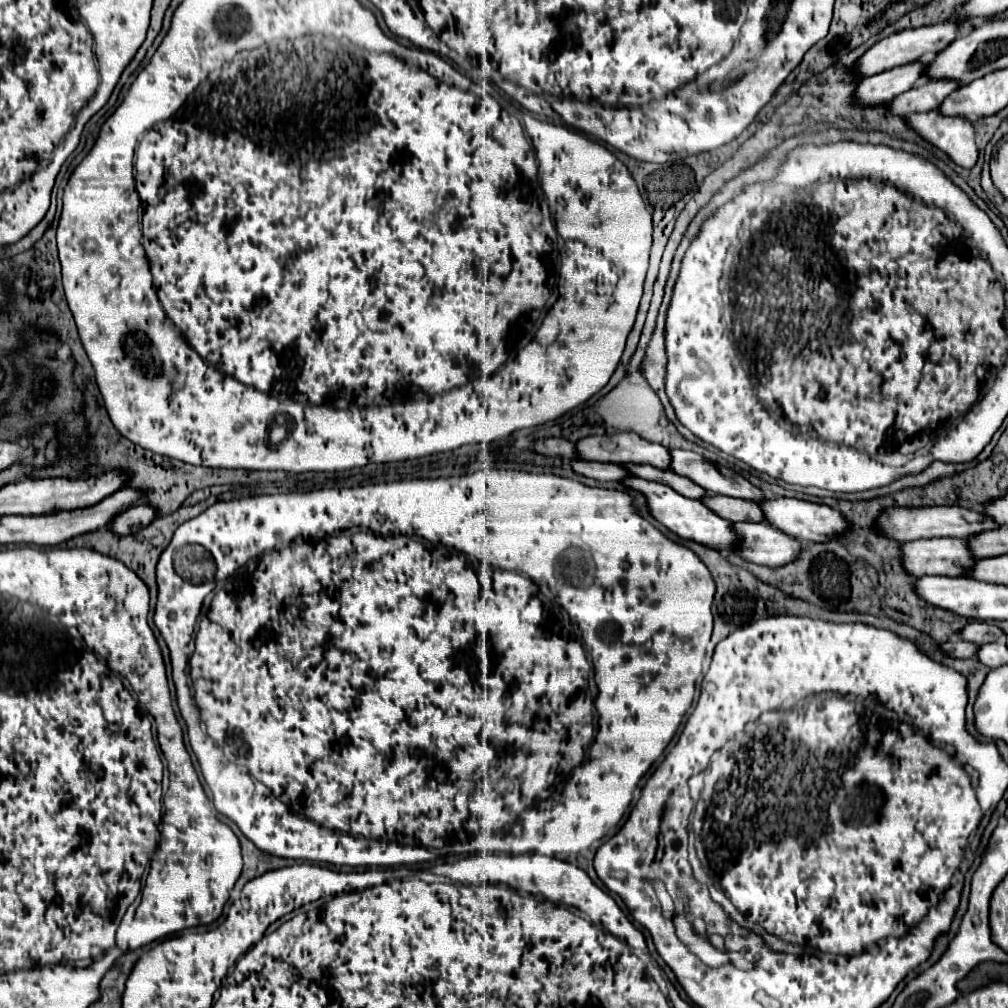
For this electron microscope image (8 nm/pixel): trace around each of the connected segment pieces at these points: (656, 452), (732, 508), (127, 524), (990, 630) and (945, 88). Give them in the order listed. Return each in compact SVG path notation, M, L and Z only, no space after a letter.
M615 433L601 437L587 437L577 443L577 453L587 461L601 463L637 463L669 469L669 451L663 445L649 443L635 433Z
M711 495L711 497L705 497L703 503L711 511L721 515L723 519L733 521L733 523L741 523L741 521L745 521L745 523L763 523L765 521L761 507L753 501L733 499L733 497L723 497L723 495Z
M139 503L129 507L125 513L117 515L115 521L109 525L109 529L117 535L131 535L145 529L145 525L153 523L157 519L157 509L149 509L149 505Z
M969 623L963 633L959 635L963 641L973 641L973 643L991 643L991 641L997 641L1001 639L1005 633L997 627L997 625L991 625L991 623Z
M927 79L911 87L909 91L897 95L889 109L897 115L909 115L917 111L931 111L937 109L947 95L951 95L961 85L953 79Z

